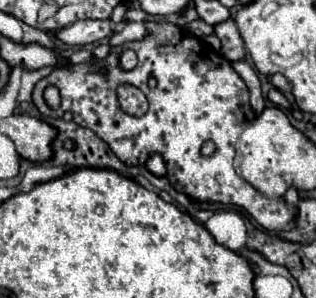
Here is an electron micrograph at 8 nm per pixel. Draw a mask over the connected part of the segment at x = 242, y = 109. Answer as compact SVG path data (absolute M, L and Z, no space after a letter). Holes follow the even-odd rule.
M147 22L149 36L139 42L127 42L121 48L113 48L105 60L75 64L67 68L53 68L53 72L39 80L33 90L33 102L43 116L61 118L63 112L71 110L73 120L91 128L97 136L109 144L109 148L125 164L145 164L151 152L163 156L167 166L167 178L175 190L189 194L193 200L235 204L245 208L263 228L267 230L291 230L297 222L297 208L289 208L285 198L269 200L243 180L233 166L235 144L239 138L239 114L255 114L249 104L249 90L241 76L235 72L231 62L215 50L207 50L197 42L191 42L189 34L183 34L173 24ZM123 50L137 52L137 66L123 70L119 56ZM101 62L107 66L107 76L101 78ZM149 78L157 80L155 88L147 86ZM133 84L149 100L149 110L143 116L129 116L121 110L117 100L117 86ZM57 86L61 92L61 106L49 108L43 90ZM213 140L215 152L211 156L201 154L203 142Z

